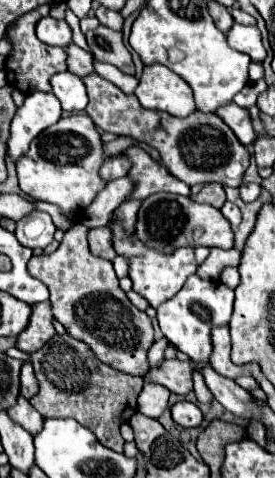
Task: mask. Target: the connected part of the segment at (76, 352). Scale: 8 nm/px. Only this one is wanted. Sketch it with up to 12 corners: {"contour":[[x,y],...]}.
{"contour":[[55,334],[31,354],[41,416],[75,418],[123,452],[139,376]]}

